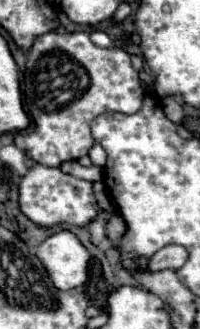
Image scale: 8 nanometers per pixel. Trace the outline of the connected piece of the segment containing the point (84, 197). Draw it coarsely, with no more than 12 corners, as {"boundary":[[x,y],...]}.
{"boundary":[[36,164],[20,210],[36,226],[88,226],[92,184]]}

